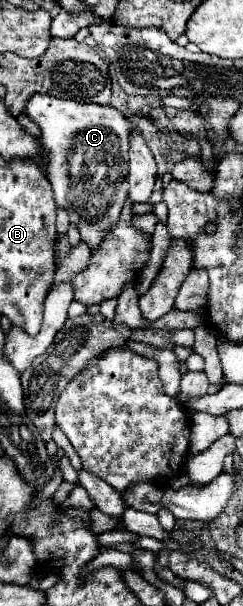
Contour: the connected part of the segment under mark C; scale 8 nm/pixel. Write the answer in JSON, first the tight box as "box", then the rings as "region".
{"box":[25,96,131,250],"region":[[[33,96],[27,102],[25,114],[41,126],[39,142],[47,148],[45,172],[53,186],[55,202],[71,216],[71,224],[79,226],[81,240],[95,250],[105,232],[119,220],[123,204],[127,200],[125,178],[113,182],[111,178],[85,178],[85,176],[127,176],[127,152],[131,124],[113,106],[83,104],[73,100],[61,100],[55,96]]]}

